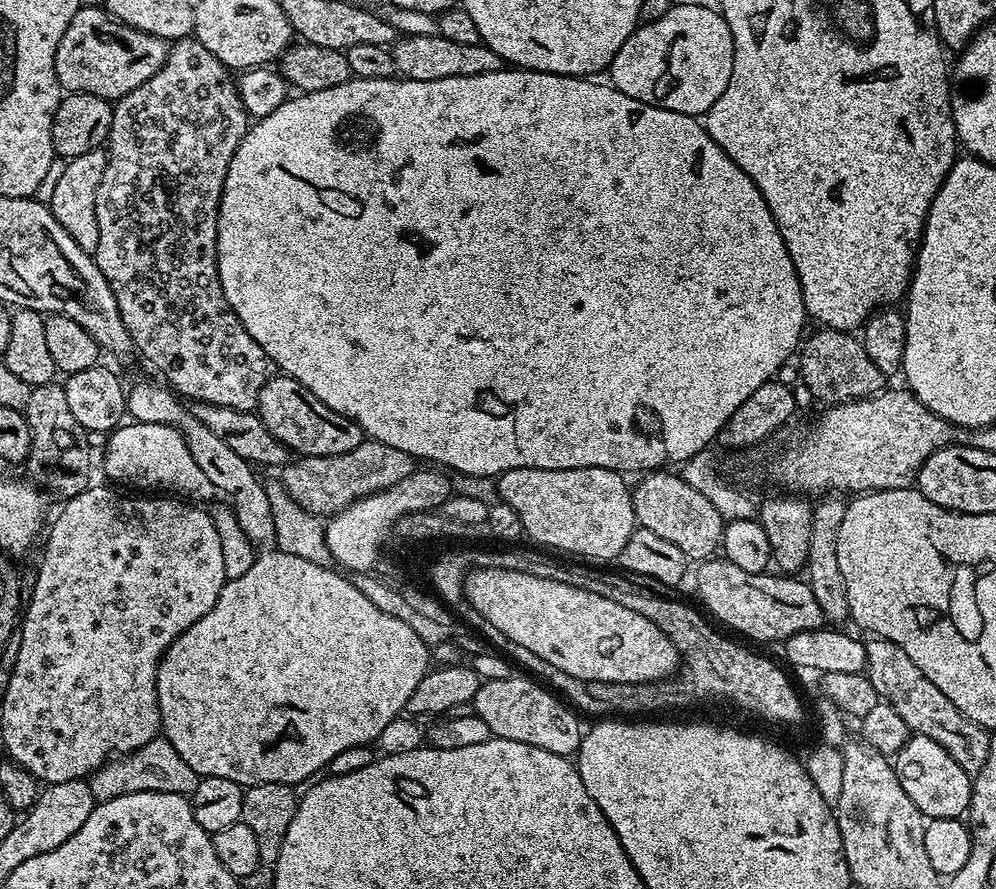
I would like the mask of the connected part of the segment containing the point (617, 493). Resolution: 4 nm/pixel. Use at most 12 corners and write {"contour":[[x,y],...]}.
{"contour":[[609,468],[495,484],[533,545],[615,561],[638,527]]}

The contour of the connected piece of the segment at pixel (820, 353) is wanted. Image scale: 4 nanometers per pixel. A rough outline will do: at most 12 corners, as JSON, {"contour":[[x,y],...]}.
{"contour":[[820,328],[796,356],[799,381],[831,406],[885,389],[853,333]]}

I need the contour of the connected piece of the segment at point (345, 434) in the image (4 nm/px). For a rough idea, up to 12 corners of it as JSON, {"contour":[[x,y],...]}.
{"contour":[[283,374],[254,411],[297,457],[346,454],[366,438]]}

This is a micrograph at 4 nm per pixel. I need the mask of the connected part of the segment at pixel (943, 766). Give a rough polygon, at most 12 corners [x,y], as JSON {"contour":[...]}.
{"contour":[[909,735],[898,782],[928,820],[963,817],[973,777],[936,741]]}

